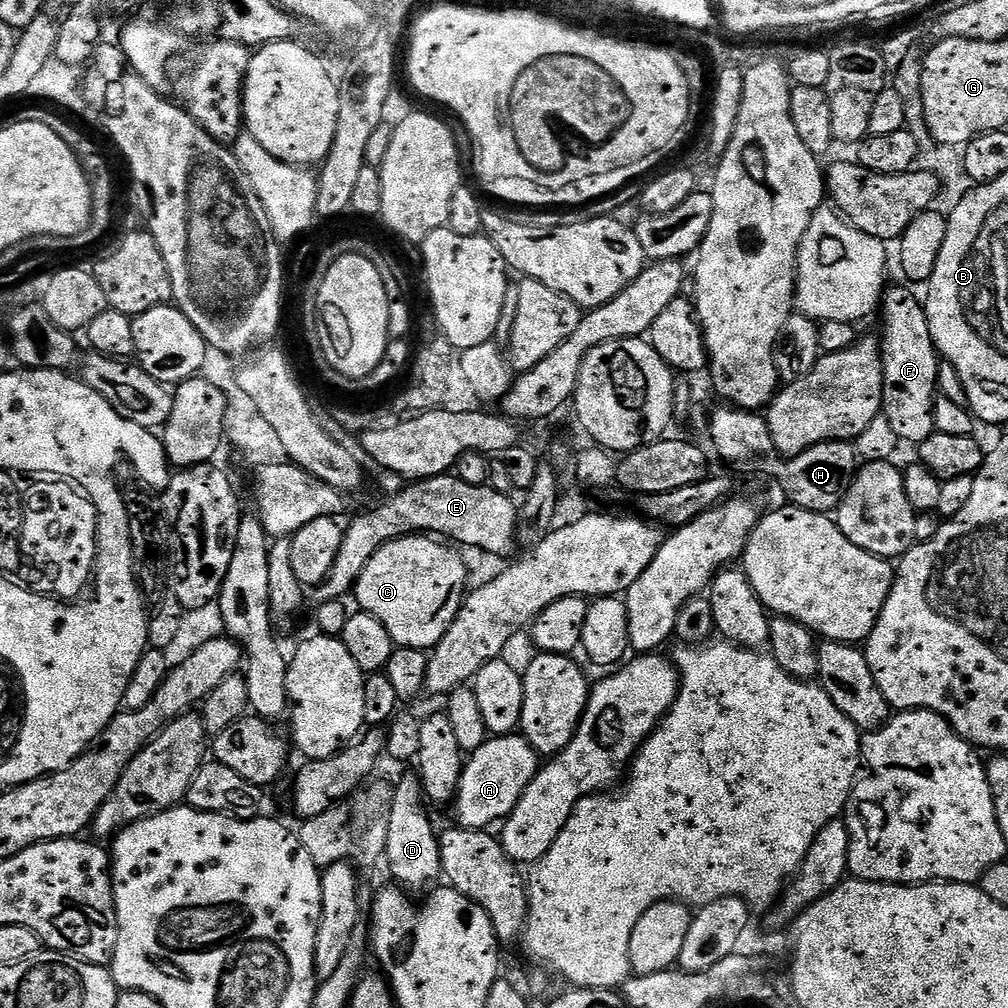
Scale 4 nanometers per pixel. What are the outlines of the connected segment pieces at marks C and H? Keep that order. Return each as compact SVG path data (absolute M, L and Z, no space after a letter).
M428 534L402 536L383 544L356 579L354 597L359 611L378 618L397 648L435 648L450 630L469 587L463 554L459 547Z
M729 404L719 406L710 420L710 438L717 454L733 468L733 473L774 478L787 499L785 501L795 508L822 514L836 510L858 471L853 443L828 440L786 459L773 446L773 435L763 415Z

